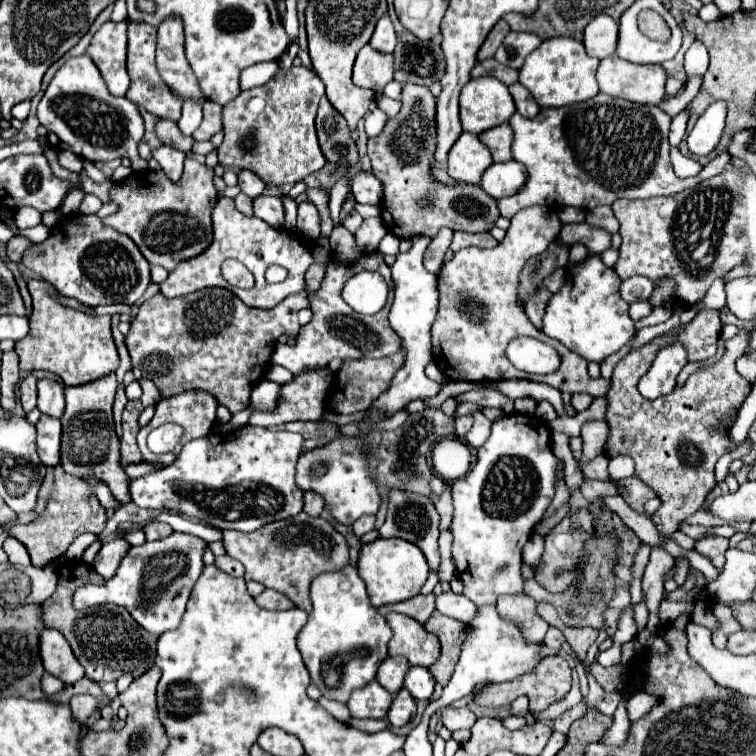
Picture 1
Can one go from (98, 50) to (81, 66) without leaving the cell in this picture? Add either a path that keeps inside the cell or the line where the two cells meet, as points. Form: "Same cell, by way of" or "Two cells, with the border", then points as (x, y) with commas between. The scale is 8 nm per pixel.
Two cells, with the border (86, 53), (93, 60), (99, 72), (101, 72), (109, 92), (113, 96), (125, 97)

